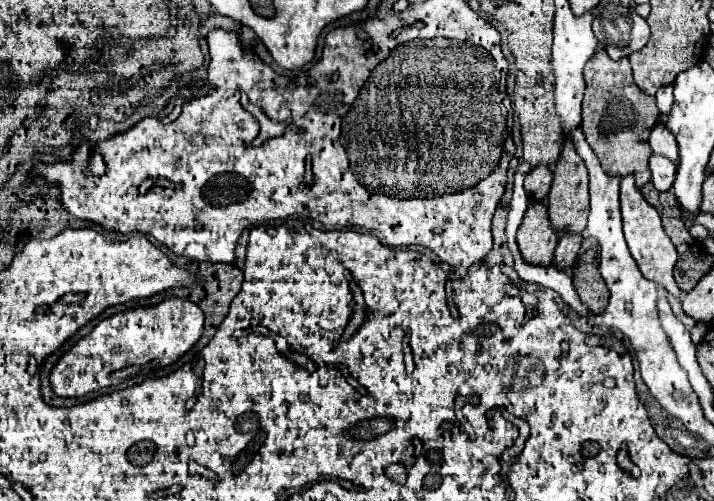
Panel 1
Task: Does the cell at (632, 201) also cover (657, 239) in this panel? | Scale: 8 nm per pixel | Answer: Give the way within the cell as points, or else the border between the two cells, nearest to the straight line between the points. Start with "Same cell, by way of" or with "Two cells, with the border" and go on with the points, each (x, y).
Same cell, by way of (646, 219)

